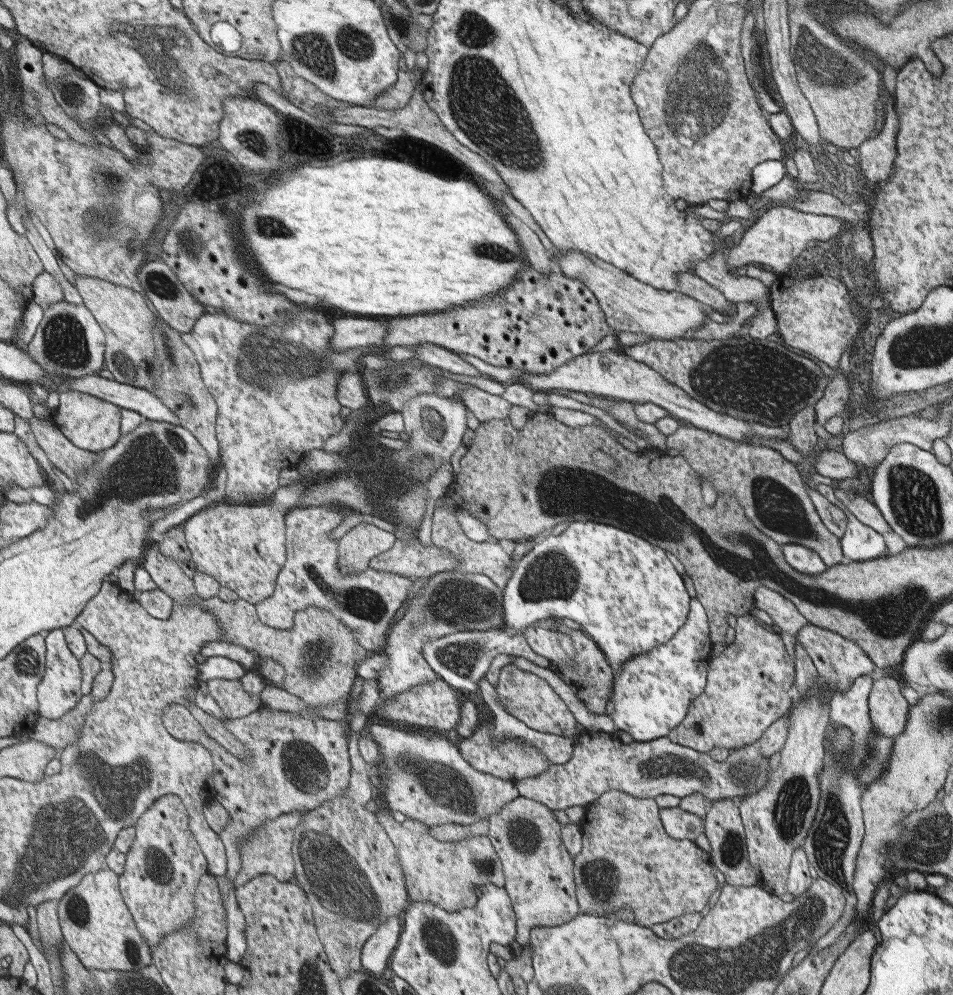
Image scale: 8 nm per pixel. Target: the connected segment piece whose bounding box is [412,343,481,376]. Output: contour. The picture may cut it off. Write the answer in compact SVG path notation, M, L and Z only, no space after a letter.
M435 344L412 345L415 358L422 360L425 364L437 366L442 370L448 370L454 374L464 374L464 376L480 376L481 373L472 364L464 361L457 353L453 353L447 348L436 346Z

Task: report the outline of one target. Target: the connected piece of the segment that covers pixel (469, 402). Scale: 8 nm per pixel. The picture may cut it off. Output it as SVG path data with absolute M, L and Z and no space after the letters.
M475 386L464 389L458 395L464 400L468 410L472 410L474 416L481 422L488 422L488 420L494 420L494 418L509 417L512 405L501 395L486 392Z

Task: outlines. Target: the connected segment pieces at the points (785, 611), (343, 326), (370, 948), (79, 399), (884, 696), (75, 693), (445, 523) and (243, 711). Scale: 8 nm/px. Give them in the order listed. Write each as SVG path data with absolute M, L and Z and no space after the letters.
M759 586L753 594L755 607L767 612L774 621L774 631L782 637L786 650L790 654L795 653L796 634L809 625L809 621L802 613L779 592L770 590L766 586Z
M340 318L336 320L336 334L331 342L335 350L351 350L365 346L384 347L390 322L368 318Z
M391 916L378 926L376 934L368 937L361 947L361 966L363 970L374 975L382 976L388 966L388 960L397 947L402 926L400 920Z
M64 390L60 393L60 402L53 422L74 444L80 448L100 453L114 448L120 442L124 435L124 408L102 397L78 390Z
M881 677L873 679L874 688L870 691L870 717L876 731L888 738L895 738L901 732L904 732L909 708L911 705L904 698L901 687L902 684L893 677Z
M57 629L48 633L48 660L47 673L39 685L39 699L41 704L41 716L51 719L59 719L74 710L85 697L83 689L84 671L81 659L78 658L68 640L64 629Z
M446 495L438 500L440 504L436 505L436 513L432 516L432 544L438 548L444 548L452 553L458 559L456 571L469 572L470 574L484 574L492 579L498 588L504 589L508 581L513 577L512 562L510 556L502 550L500 544L492 544L492 540L484 542L474 542L470 540L462 526L456 520L456 511L458 511L458 501L454 500L452 495Z
M215 678L207 682L210 692L230 719L250 716L264 706L262 696L254 696L248 692L242 679Z

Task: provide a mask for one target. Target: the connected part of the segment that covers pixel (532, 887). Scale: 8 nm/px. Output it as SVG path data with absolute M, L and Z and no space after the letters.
M519 796L489 816L488 821L491 824L488 837L502 860L504 888L517 918L516 942L529 944L535 927L560 926L571 921L580 912L572 871L574 861L562 842L564 824L555 817L555 811L535 799Z

